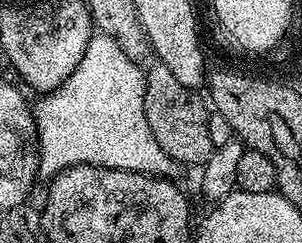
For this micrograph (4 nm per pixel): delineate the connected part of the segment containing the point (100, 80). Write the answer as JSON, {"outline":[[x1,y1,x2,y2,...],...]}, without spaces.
{"outline":[[103,34,93,35,89,40,88,46,84,51,82,62,78,62,78,66,70,74,70,78,66,78,64,84,59,84,53,92,41,95,37,104,34,104,34,123,36,125,36,136,38,137,38,172,47,178,55,178,64,171,65,168,73,168,79,164,92,164,96,168,117,168,118,170,126,170,127,172,147,172,149,176,158,176,161,178,175,177,178,171,178,165,175,160,171,160,162,150,162,146,158,146,158,142,152,137,152,132,148,129,146,122,146,114,144,113,144,72,141,65,135,60,131,60,124,53,120,43,113,40,111,36]]}

